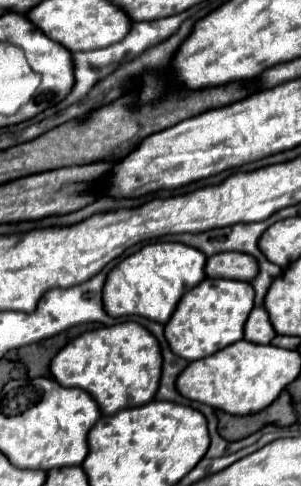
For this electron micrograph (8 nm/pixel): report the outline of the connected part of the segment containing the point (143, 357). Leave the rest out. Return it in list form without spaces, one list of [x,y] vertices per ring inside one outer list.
[[[137,322],[103,326],[69,342],[51,360],[51,374],[67,388],[83,388],[99,404],[103,414],[143,406],[153,400],[161,378],[161,348],[155,336]]]

